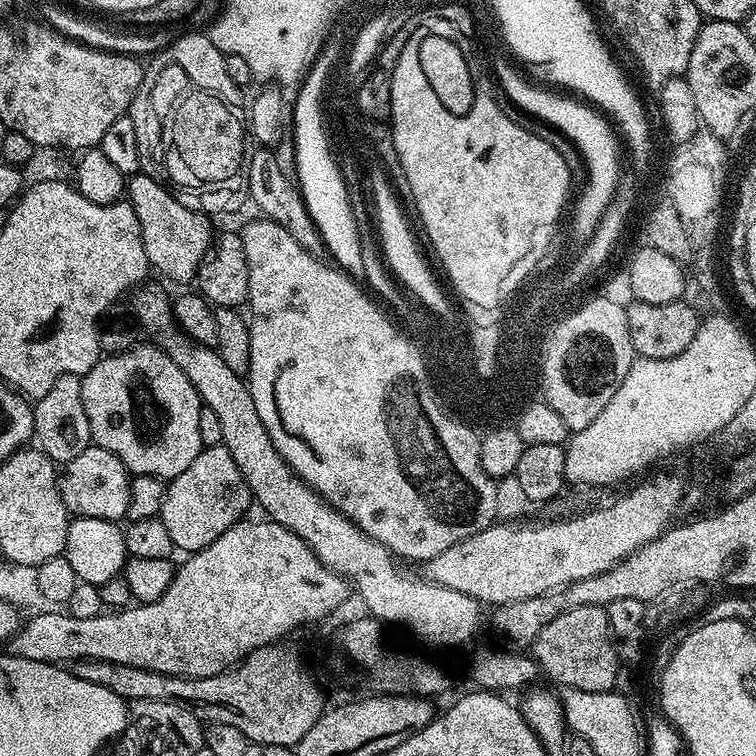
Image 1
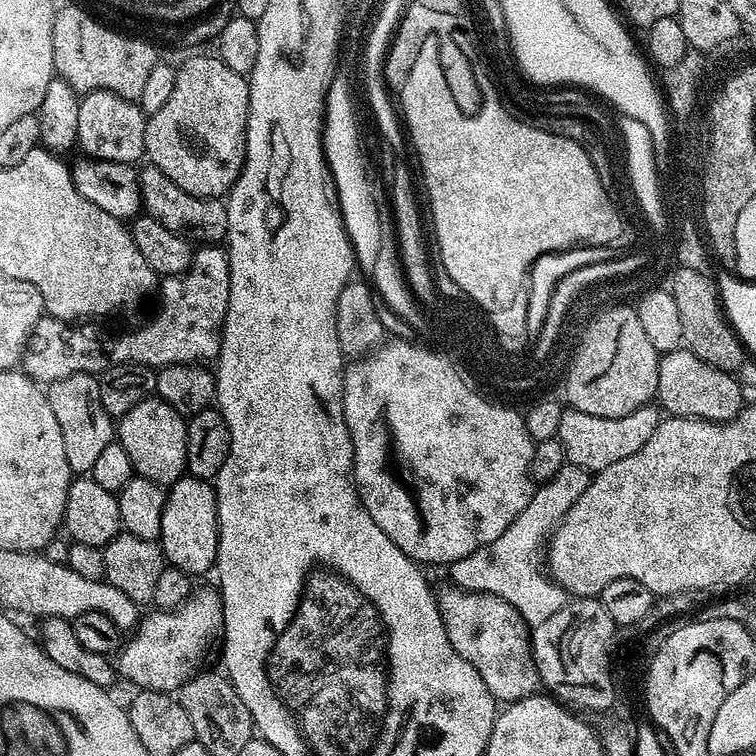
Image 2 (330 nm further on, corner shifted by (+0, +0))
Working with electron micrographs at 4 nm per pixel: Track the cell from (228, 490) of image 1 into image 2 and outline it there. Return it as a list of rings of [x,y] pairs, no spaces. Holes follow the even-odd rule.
[[[187,474],[167,489],[166,506],[162,510],[162,530],[158,541],[165,561],[171,567],[189,574],[204,572],[216,563],[218,550],[218,514],[216,490],[207,480]]]

